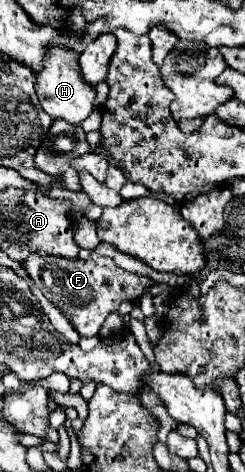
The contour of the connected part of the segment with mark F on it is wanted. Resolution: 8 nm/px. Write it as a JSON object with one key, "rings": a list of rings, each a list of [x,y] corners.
{"rings":[[[92,251],[90,259],[66,259],[34,253],[24,261],[24,269],[28,271],[36,287],[44,293],[44,297],[50,299],[66,319],[70,319],[70,323],[82,337],[98,335],[108,313],[116,311],[122,301],[140,297],[148,285],[154,285],[154,281],[150,281],[148,277],[128,273],[110,257],[102,257],[96,251]]]}

